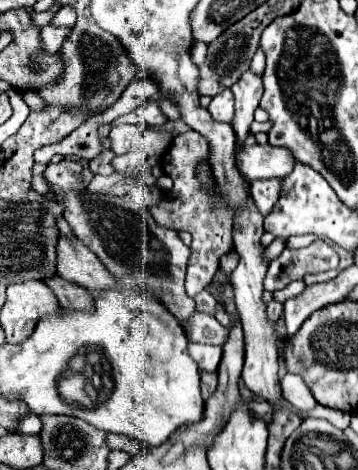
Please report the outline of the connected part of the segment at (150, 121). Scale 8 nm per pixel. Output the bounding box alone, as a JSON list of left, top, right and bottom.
[110,101,166,127]

